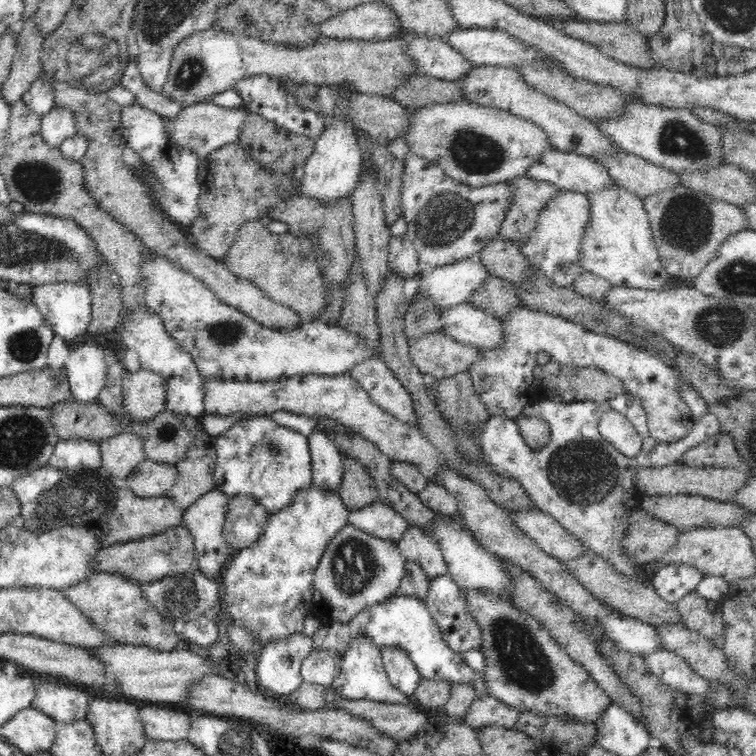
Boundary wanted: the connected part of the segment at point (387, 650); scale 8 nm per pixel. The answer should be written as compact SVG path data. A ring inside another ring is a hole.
M385 646L380 652L390 684L411 697L422 676L410 655L400 647Z

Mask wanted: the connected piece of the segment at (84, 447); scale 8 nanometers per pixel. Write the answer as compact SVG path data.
M90 439L59 440L48 465L63 471L98 468L101 466L100 445Z

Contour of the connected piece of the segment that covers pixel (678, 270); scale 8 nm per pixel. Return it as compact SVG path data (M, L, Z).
M681 184L643 199L662 267L670 276L694 280L714 261L724 240L740 230L750 229L744 209L716 200L700 190Z

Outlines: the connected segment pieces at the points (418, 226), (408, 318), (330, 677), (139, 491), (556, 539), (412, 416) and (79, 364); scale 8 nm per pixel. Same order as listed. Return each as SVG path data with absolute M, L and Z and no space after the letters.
M408 152L402 162L401 207L407 224L405 238L415 246L422 268L432 270L478 256L482 248L500 232L500 224L512 204L512 183L468 186L452 180L434 162Z
M429 298L416 300L403 316L404 337L410 342L433 333L443 333L443 310L439 310Z
M326 649L313 651L303 660L303 682L330 686L341 673L342 656Z
M144 459L127 476L127 486L138 497L150 498L166 495L177 481L176 465Z
M537 507L522 512L511 512L516 528L524 531L538 547L549 556L562 562L570 562L582 557L586 549L579 540L554 517L542 512Z
M368 358L356 364L348 375L368 391L380 409L400 422L419 426L411 394L381 358Z
M92 339L77 341L69 352L65 366L73 400L92 404L99 400L106 382L104 348Z

